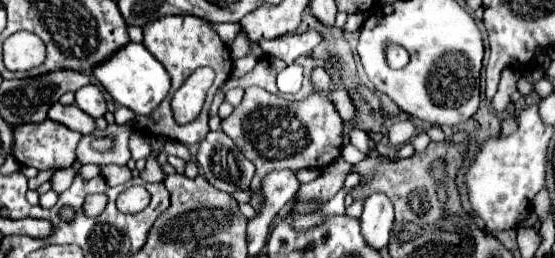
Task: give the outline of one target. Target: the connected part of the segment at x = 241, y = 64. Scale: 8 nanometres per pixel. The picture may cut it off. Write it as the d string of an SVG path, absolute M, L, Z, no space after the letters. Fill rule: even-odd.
M249 39L249 43L251 46L248 54L233 63L232 76L241 77L245 75L254 68L259 58L263 56L264 53L258 43L253 42L251 39Z

